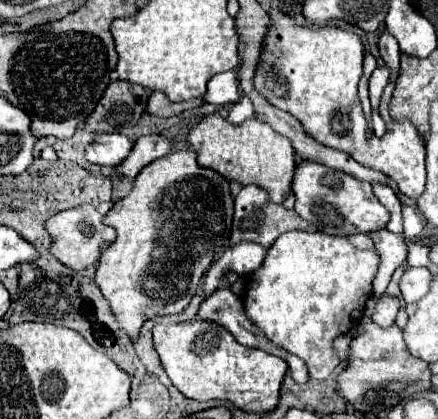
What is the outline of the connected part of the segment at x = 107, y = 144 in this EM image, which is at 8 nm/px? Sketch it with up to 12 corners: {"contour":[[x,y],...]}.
{"contour":[[101,133],[87,147],[87,161],[117,167],[133,141]]}

